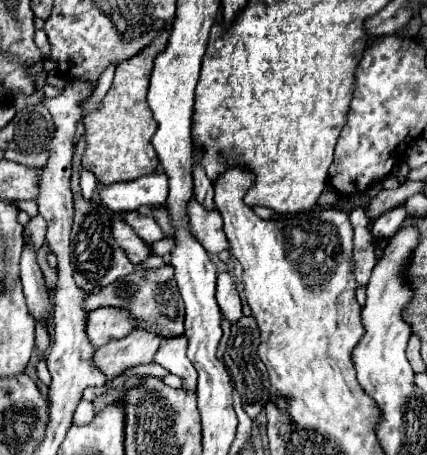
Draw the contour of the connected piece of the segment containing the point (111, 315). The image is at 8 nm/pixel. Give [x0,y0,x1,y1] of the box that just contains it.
[88,308,134,348]

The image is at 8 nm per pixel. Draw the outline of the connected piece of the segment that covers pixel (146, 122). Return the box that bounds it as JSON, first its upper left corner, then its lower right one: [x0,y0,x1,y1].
[82,30,170,184]

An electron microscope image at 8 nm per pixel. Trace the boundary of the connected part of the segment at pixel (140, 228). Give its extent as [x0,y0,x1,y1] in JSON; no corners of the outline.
[122,212,164,244]

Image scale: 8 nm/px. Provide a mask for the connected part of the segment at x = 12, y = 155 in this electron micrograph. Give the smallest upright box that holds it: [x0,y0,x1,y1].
[4,150,48,168]

